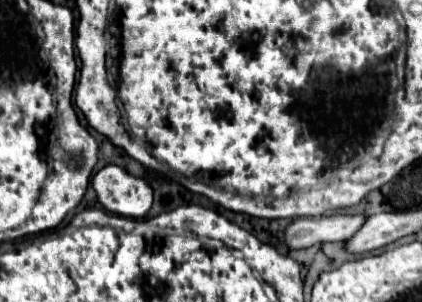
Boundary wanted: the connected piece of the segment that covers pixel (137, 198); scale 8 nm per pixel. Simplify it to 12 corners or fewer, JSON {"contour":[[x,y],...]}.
{"contour":[[106,165],[92,187],[106,211],[142,219],[154,189],[120,165]]}

